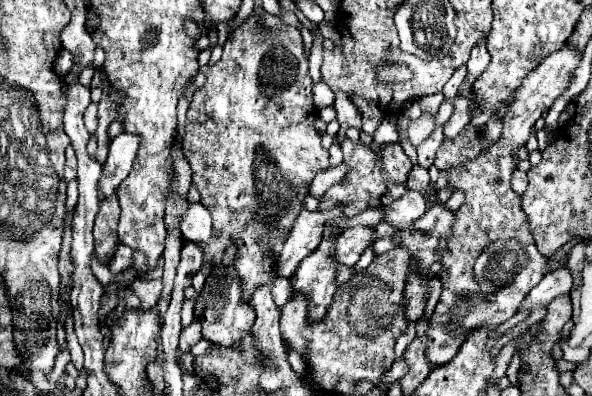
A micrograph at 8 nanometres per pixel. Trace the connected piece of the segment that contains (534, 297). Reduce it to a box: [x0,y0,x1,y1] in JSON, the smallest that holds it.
[520,268,572,310]

